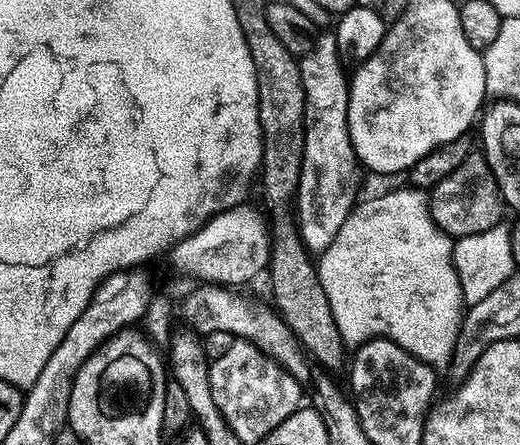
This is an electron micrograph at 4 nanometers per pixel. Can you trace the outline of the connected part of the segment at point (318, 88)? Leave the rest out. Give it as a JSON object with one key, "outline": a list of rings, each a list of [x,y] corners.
{"outline":[[[332,34],[317,35],[316,43],[309,52],[299,57],[299,66],[302,80],[302,90],[305,91],[305,142],[302,150],[301,180],[298,182],[295,198],[296,221],[299,224],[302,242],[312,254],[325,252],[334,242],[334,234],[342,230],[342,222],[346,222],[348,213],[354,207],[354,200],[344,196],[352,175],[358,169],[356,151],[352,149],[350,134],[348,133],[348,90],[350,87],[346,68],[340,62],[338,46]]]}

